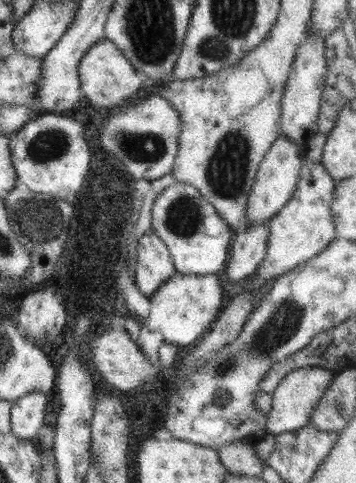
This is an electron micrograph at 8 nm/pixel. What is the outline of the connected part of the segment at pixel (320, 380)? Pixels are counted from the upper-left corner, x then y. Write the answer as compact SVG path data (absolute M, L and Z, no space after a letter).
M305 367L290 371L271 393L273 396L272 408L267 413L265 430L270 434L277 435L281 432L298 430L310 424L310 416L312 416L315 406L328 390L334 377L335 374L326 367Z

